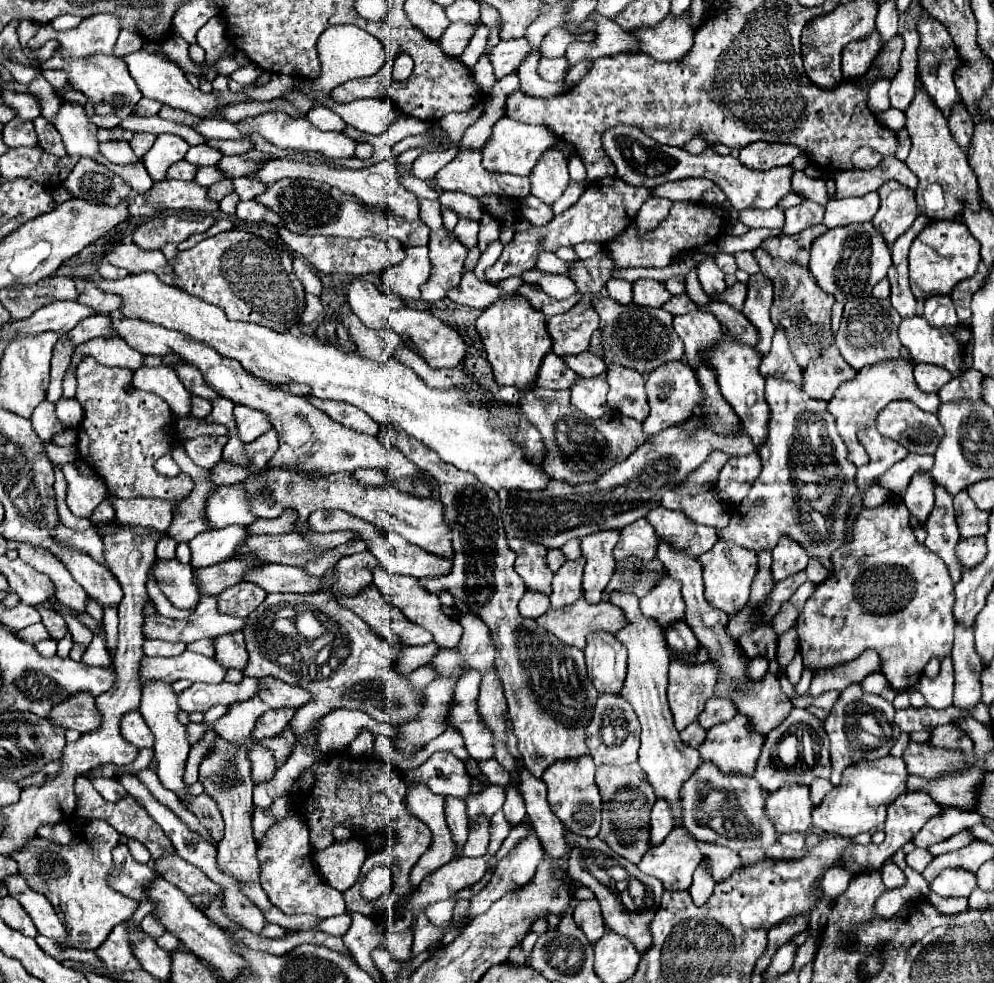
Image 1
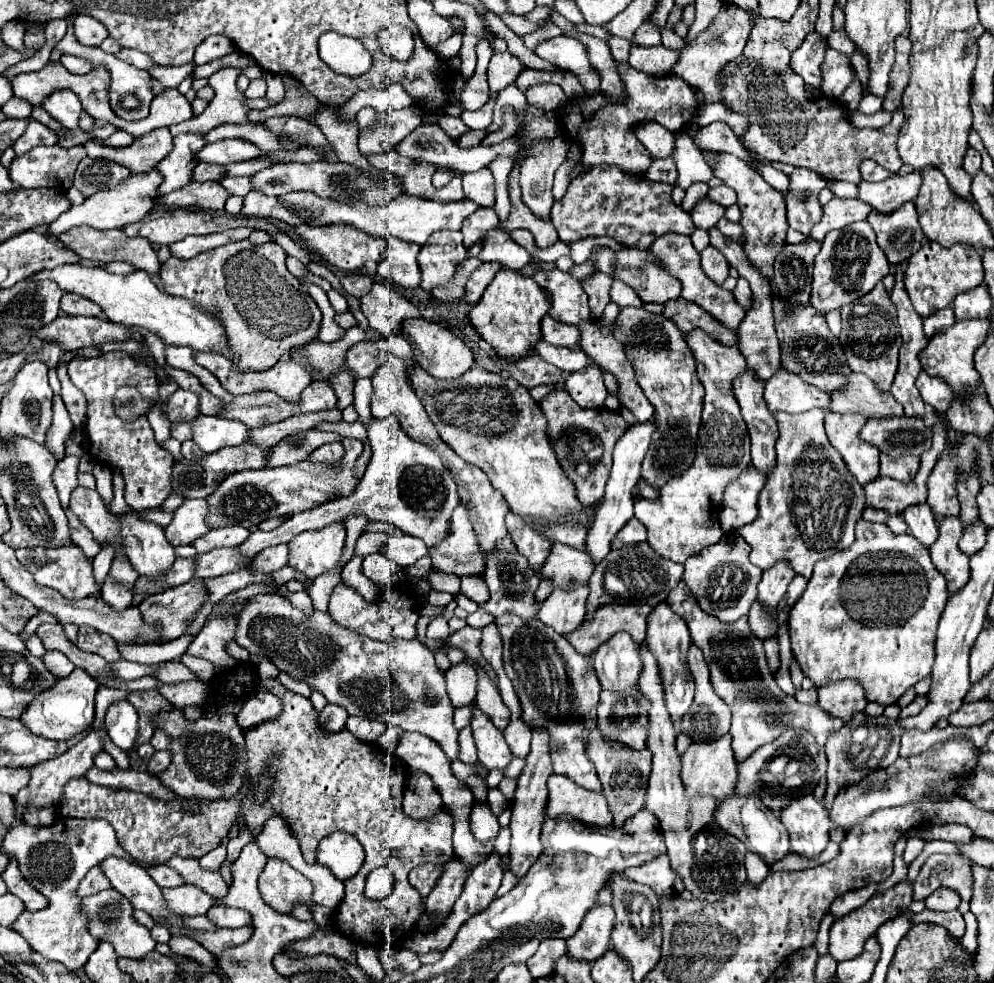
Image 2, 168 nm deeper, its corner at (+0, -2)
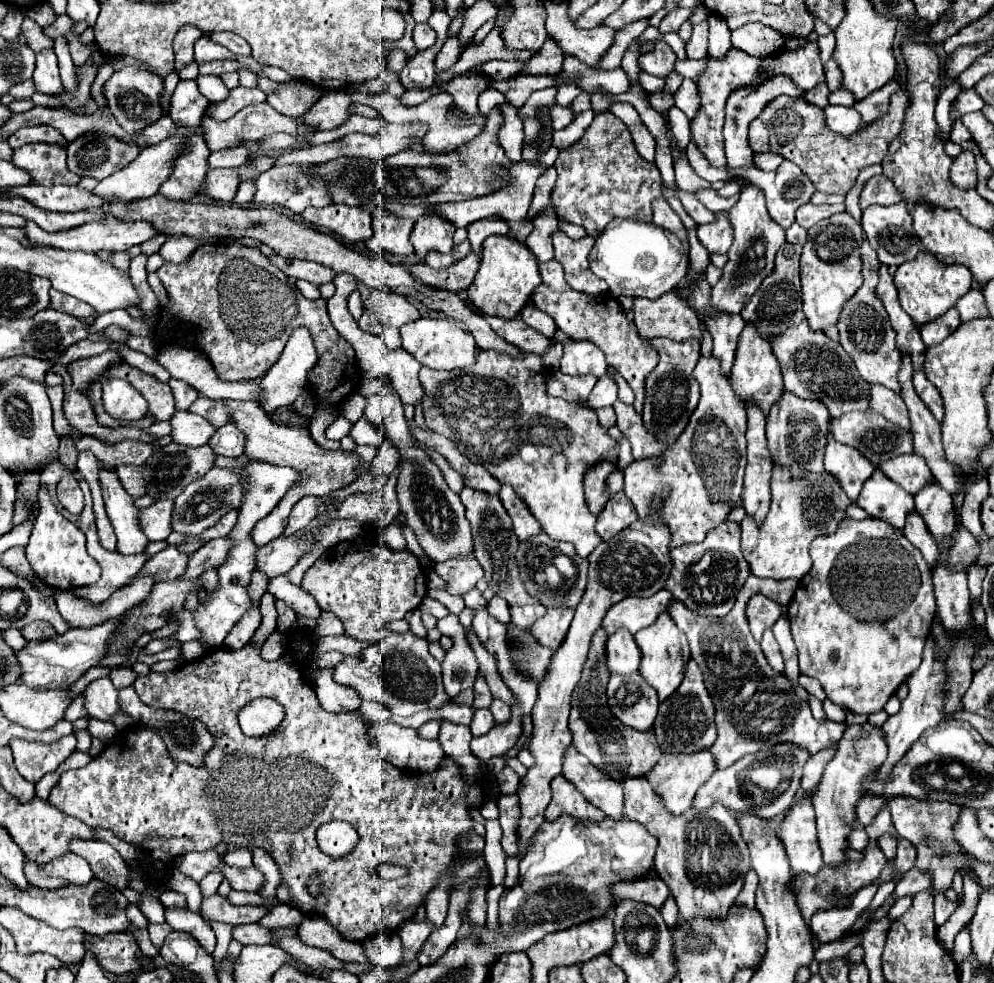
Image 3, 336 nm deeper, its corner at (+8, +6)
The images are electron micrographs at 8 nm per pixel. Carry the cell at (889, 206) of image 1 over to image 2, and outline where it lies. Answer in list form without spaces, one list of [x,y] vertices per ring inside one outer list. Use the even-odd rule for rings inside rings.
[[[914,202],[904,204],[898,212],[890,216],[870,212],[868,222],[876,232],[876,242],[886,254],[890,264],[908,262],[908,258],[922,248],[924,234],[918,224],[918,214]]]

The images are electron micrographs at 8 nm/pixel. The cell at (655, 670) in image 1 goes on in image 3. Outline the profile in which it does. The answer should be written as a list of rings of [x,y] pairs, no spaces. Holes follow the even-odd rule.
[[[644,778],[634,782],[640,784],[630,784],[624,788],[624,814],[644,824],[648,832],[658,838],[656,872],[674,894],[680,916],[686,920],[692,920],[694,916],[724,918],[742,890],[746,872],[750,870],[748,846],[742,840],[734,814],[722,804],[712,804],[704,812],[690,810],[682,816],[670,816],[670,812],[662,808],[662,798],[658,792],[654,792]]]

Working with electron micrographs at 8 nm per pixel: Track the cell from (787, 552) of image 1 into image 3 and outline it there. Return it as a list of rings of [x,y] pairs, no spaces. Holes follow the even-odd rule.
[[[760,592],[754,594],[746,606],[746,616],[750,622],[750,630],[754,630],[754,638],[760,640],[762,632],[784,615],[787,609],[787,606],[778,606],[778,602],[770,600],[768,596],[764,596]]]

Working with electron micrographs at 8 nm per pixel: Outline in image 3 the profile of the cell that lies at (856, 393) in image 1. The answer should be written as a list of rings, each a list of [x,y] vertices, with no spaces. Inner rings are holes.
[[[828,424],[828,432],[826,432],[824,468],[828,472],[832,472],[842,482],[844,492],[854,502],[862,490],[862,484],[874,472],[874,464],[870,464],[870,460],[866,460],[866,456],[862,456],[856,448],[850,448],[846,444],[838,444],[838,440],[832,438],[830,424]]]

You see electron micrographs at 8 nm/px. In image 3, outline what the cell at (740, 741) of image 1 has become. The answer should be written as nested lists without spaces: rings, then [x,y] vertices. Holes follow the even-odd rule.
[[[706,748],[702,752],[692,752],[692,754],[678,754],[674,756],[674,752],[666,752],[662,754],[662,758],[658,760],[658,764],[646,774],[646,780],[652,784],[652,788],[662,796],[666,808],[672,814],[682,814],[684,810],[692,808],[694,796],[698,792],[698,788],[712,776],[712,772],[716,770],[714,766],[714,756],[712,752]]]

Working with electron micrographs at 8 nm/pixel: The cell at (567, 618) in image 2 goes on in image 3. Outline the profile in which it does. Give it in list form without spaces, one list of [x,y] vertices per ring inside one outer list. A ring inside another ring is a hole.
[[[546,608],[546,614],[532,624],[530,632],[540,644],[556,650],[570,628],[572,616],[574,616],[572,608]]]

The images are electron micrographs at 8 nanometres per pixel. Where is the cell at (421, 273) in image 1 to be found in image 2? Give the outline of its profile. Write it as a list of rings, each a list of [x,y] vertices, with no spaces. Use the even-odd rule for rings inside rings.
[[[390,236],[386,240],[386,258],[378,264],[378,272],[384,278],[394,280],[400,286],[418,286],[420,284],[420,266],[418,266],[418,244],[410,244],[404,240],[396,240]]]

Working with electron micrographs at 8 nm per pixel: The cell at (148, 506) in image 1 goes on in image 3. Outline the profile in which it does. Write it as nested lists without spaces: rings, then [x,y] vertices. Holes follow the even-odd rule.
[[[100,464],[100,486],[104,494],[106,514],[118,536],[120,554],[142,554],[146,552],[148,538],[140,526],[140,510],[134,504],[134,498],[122,488],[118,476],[108,472]]]

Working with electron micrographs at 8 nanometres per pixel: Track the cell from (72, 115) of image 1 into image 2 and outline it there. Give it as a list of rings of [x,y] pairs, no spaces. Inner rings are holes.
[[[66,88],[64,90],[54,90],[50,96],[46,96],[42,106],[64,128],[68,128],[68,130],[78,128],[78,118],[80,118],[80,112],[82,112],[82,104],[72,90],[66,90]]]

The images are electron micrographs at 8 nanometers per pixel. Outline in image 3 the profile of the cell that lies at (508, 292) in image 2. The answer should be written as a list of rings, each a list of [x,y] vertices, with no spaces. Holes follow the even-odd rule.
[[[490,236],[484,240],[482,262],[474,282],[468,288],[468,304],[480,316],[498,316],[504,320],[512,320],[532,300],[532,292],[538,284],[538,264],[526,244],[510,236]]]

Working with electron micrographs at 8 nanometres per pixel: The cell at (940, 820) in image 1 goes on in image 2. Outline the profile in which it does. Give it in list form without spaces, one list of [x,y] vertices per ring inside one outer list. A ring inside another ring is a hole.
[[[910,836],[908,838],[908,844],[906,844],[906,852],[904,852],[904,862],[906,862],[906,866],[910,866],[912,864],[912,860],[922,852],[922,848],[924,848],[924,840],[920,840],[920,838],[916,838],[916,836]]]

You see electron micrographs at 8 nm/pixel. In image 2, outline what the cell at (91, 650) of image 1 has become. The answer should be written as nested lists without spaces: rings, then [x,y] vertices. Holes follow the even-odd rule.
[[[76,668],[70,676],[60,678],[54,686],[40,692],[18,720],[36,736],[50,738],[50,740],[68,740],[78,732],[84,732],[90,728],[94,720],[94,700],[97,690],[98,684],[82,668]]]

